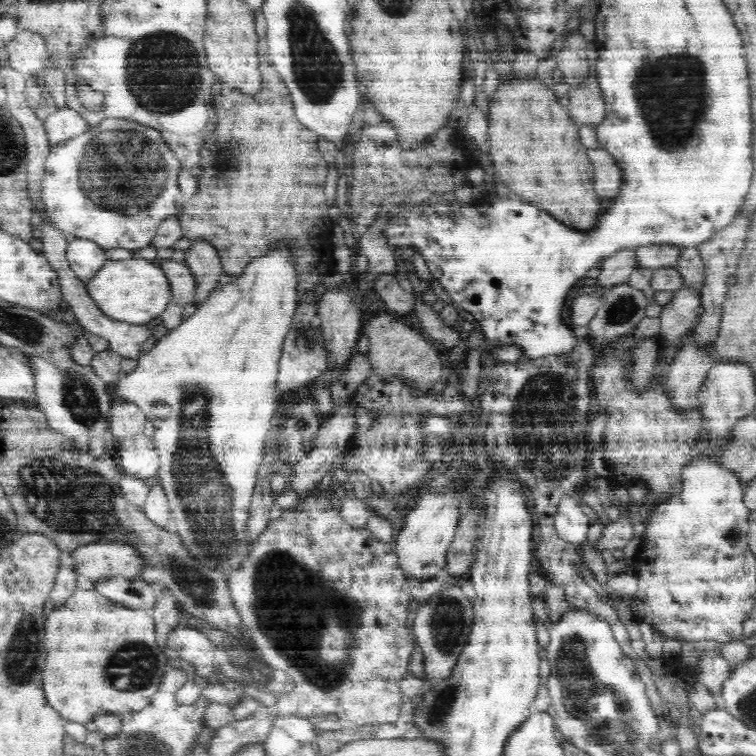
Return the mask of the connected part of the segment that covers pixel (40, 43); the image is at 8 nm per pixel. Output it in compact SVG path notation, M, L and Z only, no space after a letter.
M18 29L7 42L5 52L9 65L24 76L30 73L39 75L48 64L44 39L28 29Z

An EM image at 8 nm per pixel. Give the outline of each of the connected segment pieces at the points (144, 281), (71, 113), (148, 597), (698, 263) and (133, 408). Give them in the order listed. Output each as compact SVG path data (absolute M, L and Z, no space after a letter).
M108 258L91 277L82 281L82 284L95 308L114 321L147 323L166 308L169 297L168 283L160 269L141 258Z
M68 104L58 107L44 122L51 146L89 128L88 121L76 107Z
M122 575L98 577L94 588L113 602L129 607L151 610L155 604L158 588L144 579L131 579Z
M686 247L676 265L683 278L682 287L700 295L706 286L706 265L697 247Z
M113 400L111 410L109 431L118 438L144 431L148 419L136 403Z

